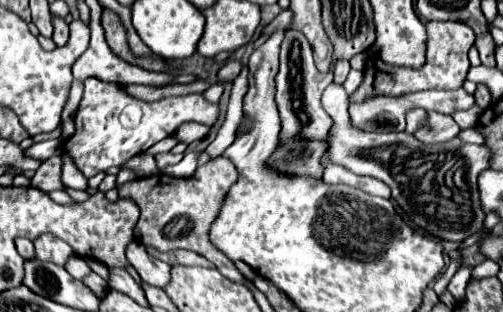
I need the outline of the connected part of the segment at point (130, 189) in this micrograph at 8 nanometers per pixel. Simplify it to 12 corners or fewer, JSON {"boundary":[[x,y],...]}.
{"boundary":[[223,156],[191,178],[165,174],[117,190],[141,210],[133,236],[159,252],[193,250],[245,282],[209,240],[237,182]]}

